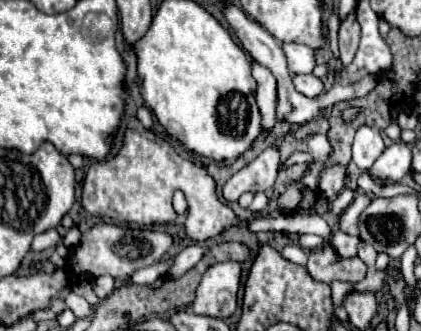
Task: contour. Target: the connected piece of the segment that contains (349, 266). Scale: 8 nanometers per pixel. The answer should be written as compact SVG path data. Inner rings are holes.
M327 244L321 246L321 250L313 250L309 254L305 268L313 280L325 282L325 284L331 284L333 280L357 282L357 280L363 280L367 274L367 266L363 260L359 260L357 256L351 260L337 258Z

